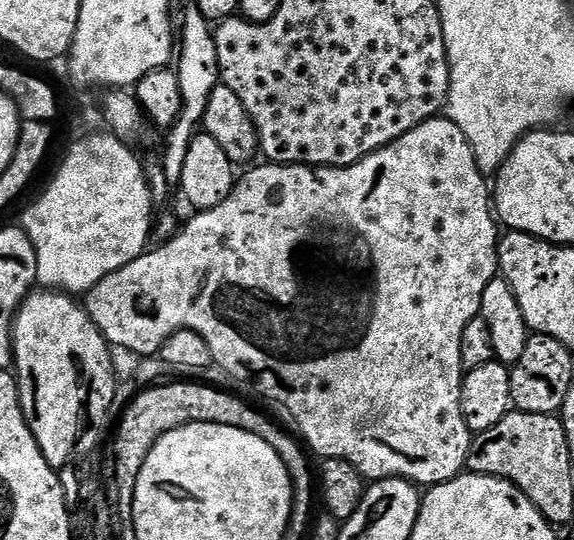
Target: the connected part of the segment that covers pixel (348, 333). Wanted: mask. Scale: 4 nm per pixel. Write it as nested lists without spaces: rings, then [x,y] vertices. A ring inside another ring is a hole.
[[[437,115],[353,165],[313,167],[260,163],[252,168],[235,182],[229,197],[222,203],[209,210],[193,212],[193,217],[185,225],[183,222],[175,237],[167,238],[157,249],[149,248],[138,259],[106,275],[106,279],[88,290],[86,308],[100,334],[108,340],[109,346],[128,347],[148,359],[159,354],[170,335],[183,329],[198,331],[202,339],[206,339],[206,347],[210,347],[217,366],[221,365],[240,381],[256,385],[258,392],[288,408],[300,428],[303,444],[313,454],[316,452],[317,458],[341,457],[369,482],[403,477],[417,487],[431,487],[460,476],[468,464],[474,436],[462,415],[462,383],[466,372],[462,367],[462,331],[466,331],[466,323],[480,316],[482,291],[497,277],[500,263],[498,221],[494,216],[490,185],[478,171],[466,135],[458,131],[447,115]]]

